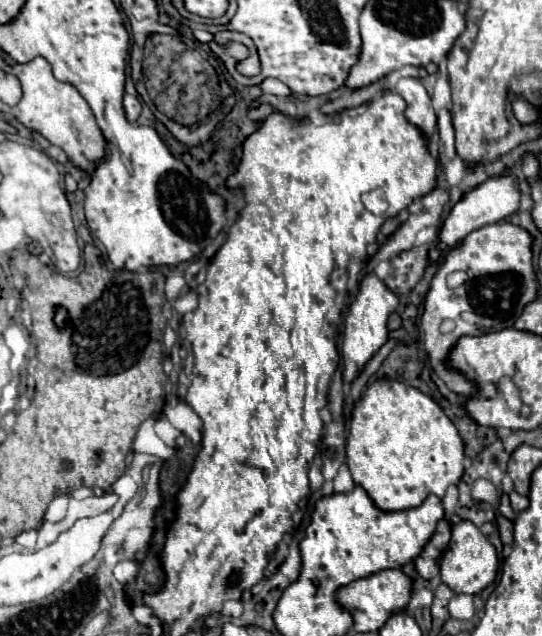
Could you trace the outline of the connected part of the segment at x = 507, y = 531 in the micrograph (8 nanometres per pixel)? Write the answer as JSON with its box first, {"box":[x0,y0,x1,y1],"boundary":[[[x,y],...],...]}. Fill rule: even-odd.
{"box":[496,514,514,544],"boundary":[[[498,514],[496,522],[498,522],[498,532],[500,532],[502,542],[504,542],[504,544],[510,544],[510,542],[512,542],[512,526],[514,526],[512,520],[508,520],[508,518],[504,518],[502,514]]]}

